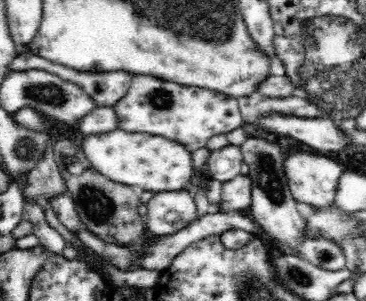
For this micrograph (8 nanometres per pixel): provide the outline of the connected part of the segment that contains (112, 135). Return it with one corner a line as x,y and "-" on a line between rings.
116,128
100,135
84,136
83,152
102,175
116,184
134,186
139,191
178,191
187,189
194,177
194,162
186,146
167,137
132,133

